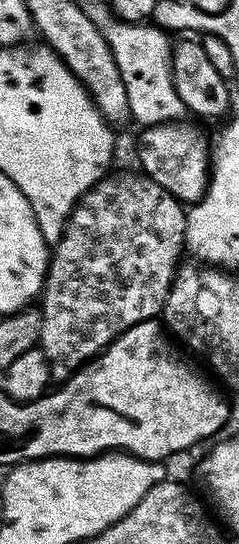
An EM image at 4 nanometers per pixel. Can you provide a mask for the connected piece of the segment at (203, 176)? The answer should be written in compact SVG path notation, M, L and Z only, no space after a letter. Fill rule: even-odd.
M169 120L143 131L144 147L140 150L139 169L158 184L162 184L162 188L166 188L166 192L173 194L179 202L195 204L208 190L210 154L206 146L204 150L204 142L194 127L180 125L184 124Z

